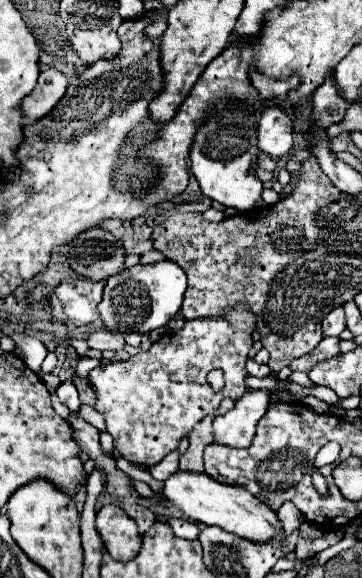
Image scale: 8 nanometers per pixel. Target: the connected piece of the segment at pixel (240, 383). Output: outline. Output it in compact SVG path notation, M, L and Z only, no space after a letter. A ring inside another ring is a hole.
M245 304L227 306L225 314L221 316L205 316L205 318L189 320L183 324L179 332L161 336L151 346L151 350L139 352L125 362L99 366L89 374L91 388L93 392L97 392L95 410L99 410L105 416L107 432L113 436L115 448L121 452L125 460L137 466L151 468L153 464L161 462L169 452L173 452L197 422L201 422L207 414L217 410L223 398L237 400L245 394L247 390L245 388L245 376L247 376L245 362L247 362L247 352L253 346L251 332L255 330L255 322L257 322L255 314L249 312ZM215 368L219 368L225 378L225 386L219 392L215 392L207 382L207 374Z

